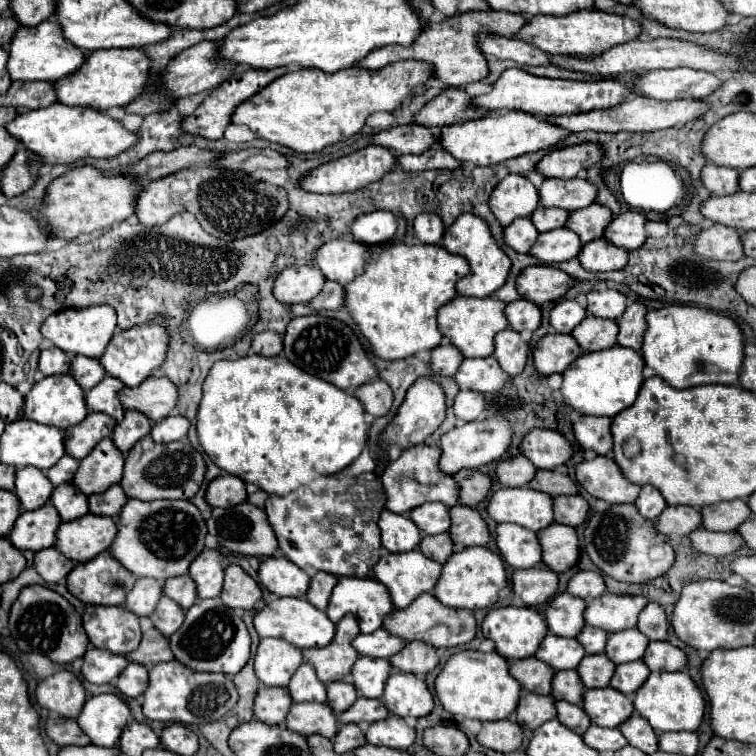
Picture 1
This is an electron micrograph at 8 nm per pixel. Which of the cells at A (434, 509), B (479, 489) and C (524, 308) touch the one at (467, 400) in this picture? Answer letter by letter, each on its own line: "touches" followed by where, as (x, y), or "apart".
A: apart
B: apart
C: apart

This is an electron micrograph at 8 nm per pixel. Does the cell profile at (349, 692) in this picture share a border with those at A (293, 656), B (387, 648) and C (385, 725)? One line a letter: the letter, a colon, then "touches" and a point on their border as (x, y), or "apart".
A: apart
B: apart
C: apart

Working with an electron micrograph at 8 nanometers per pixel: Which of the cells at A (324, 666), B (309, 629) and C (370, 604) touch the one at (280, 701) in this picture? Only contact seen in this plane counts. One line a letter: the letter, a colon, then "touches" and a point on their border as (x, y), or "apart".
A: apart
B: apart
C: apart

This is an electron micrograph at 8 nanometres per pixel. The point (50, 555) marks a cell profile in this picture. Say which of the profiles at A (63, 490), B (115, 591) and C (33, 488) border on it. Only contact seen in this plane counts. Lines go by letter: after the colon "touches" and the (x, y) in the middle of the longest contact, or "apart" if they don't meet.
A: apart
B: touches (68, 573)
C: apart

